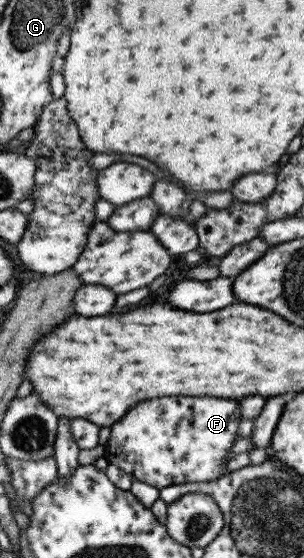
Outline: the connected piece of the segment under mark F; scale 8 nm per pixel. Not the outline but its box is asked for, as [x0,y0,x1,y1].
[103,396,241,488]

